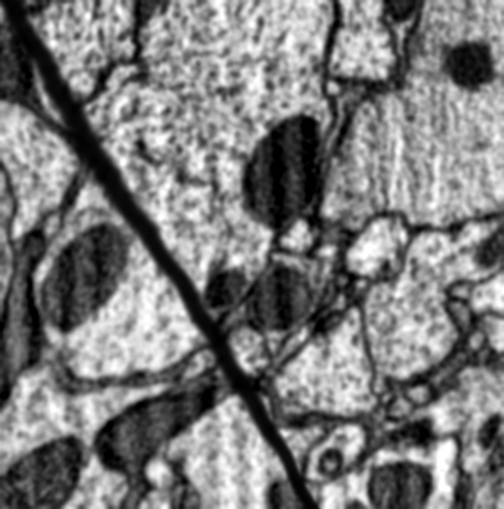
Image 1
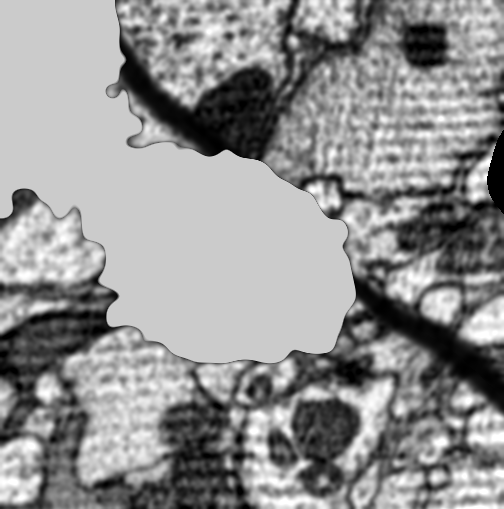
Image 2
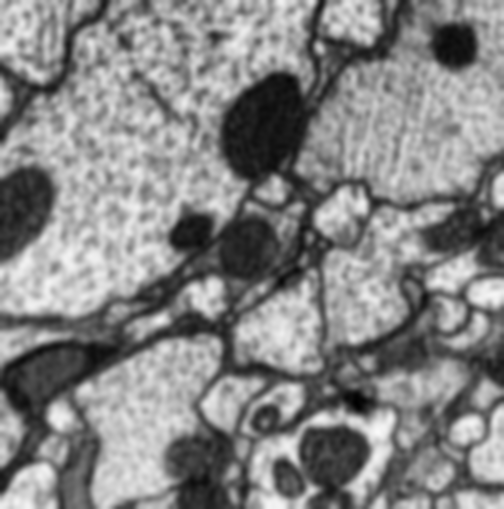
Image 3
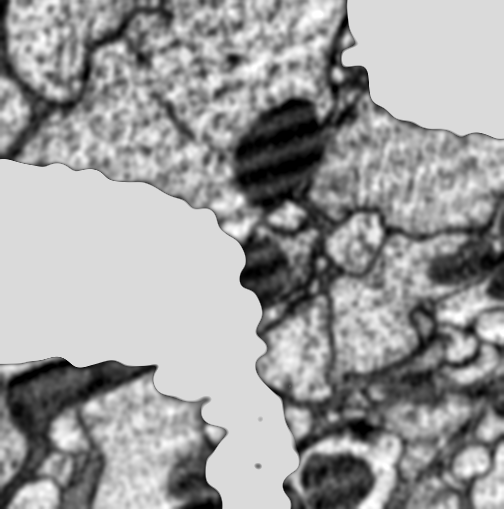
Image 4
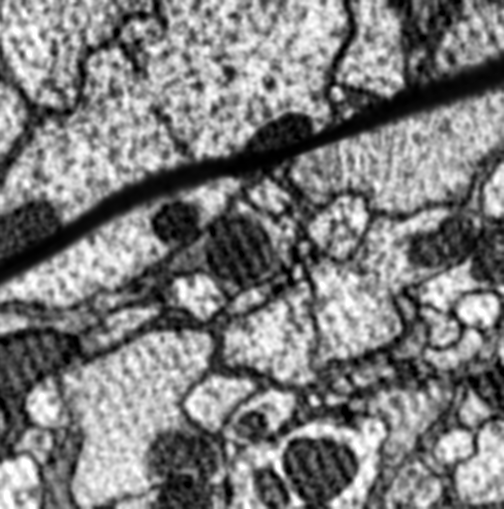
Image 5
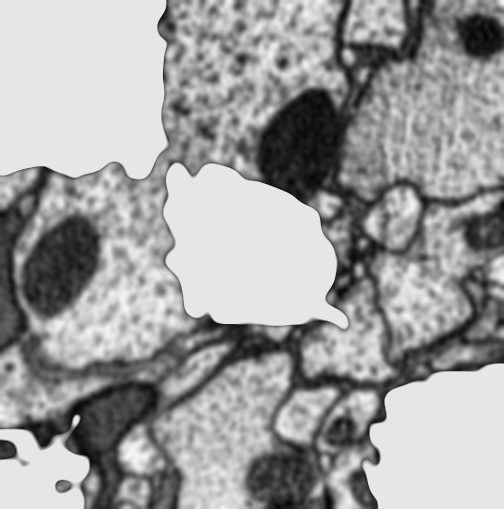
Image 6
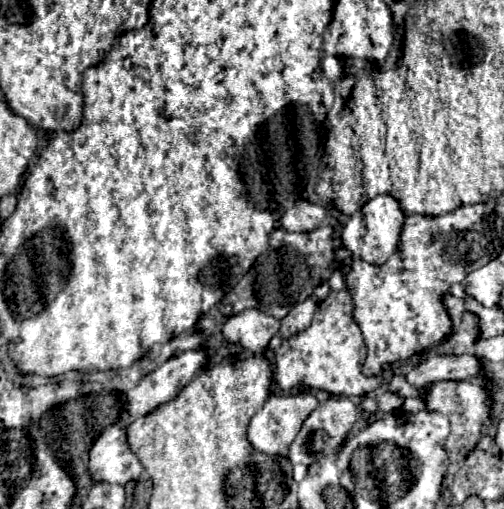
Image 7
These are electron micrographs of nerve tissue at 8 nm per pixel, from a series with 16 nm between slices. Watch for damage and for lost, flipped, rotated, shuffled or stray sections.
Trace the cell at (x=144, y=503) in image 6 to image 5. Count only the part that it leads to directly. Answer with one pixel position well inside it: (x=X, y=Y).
(x=38, y=442)

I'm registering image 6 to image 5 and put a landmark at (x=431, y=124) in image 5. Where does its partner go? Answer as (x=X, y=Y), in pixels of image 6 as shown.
(x=479, y=123)

